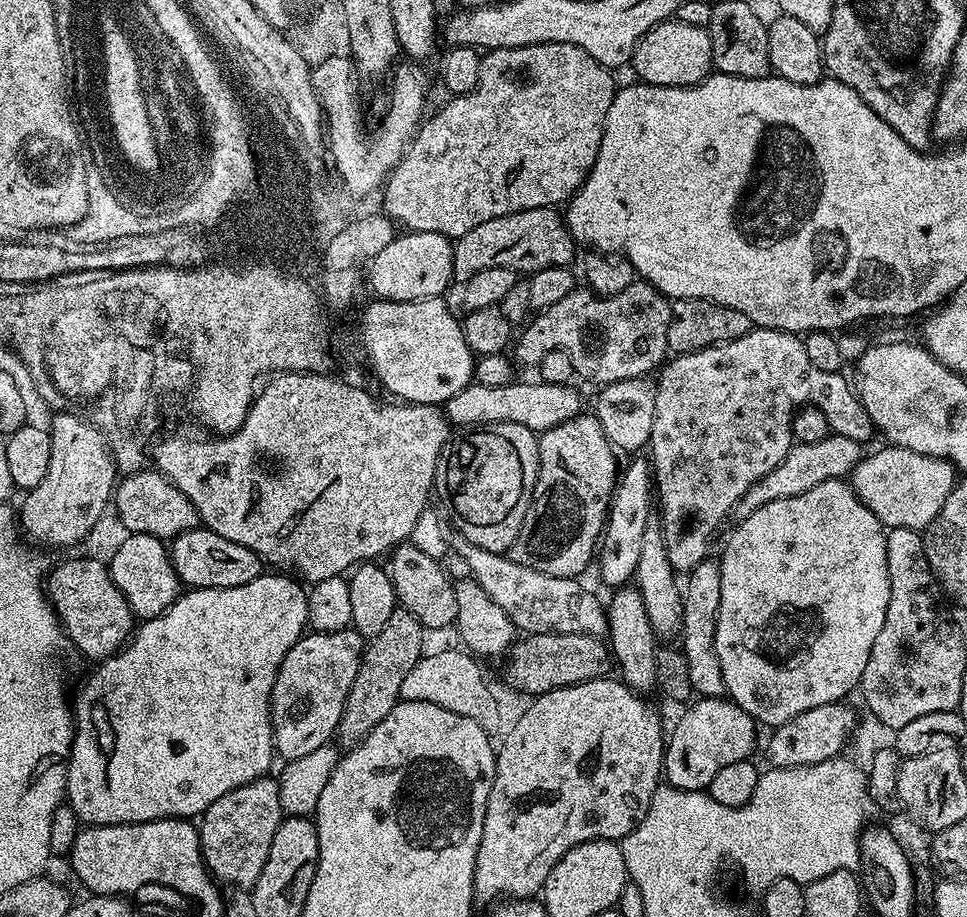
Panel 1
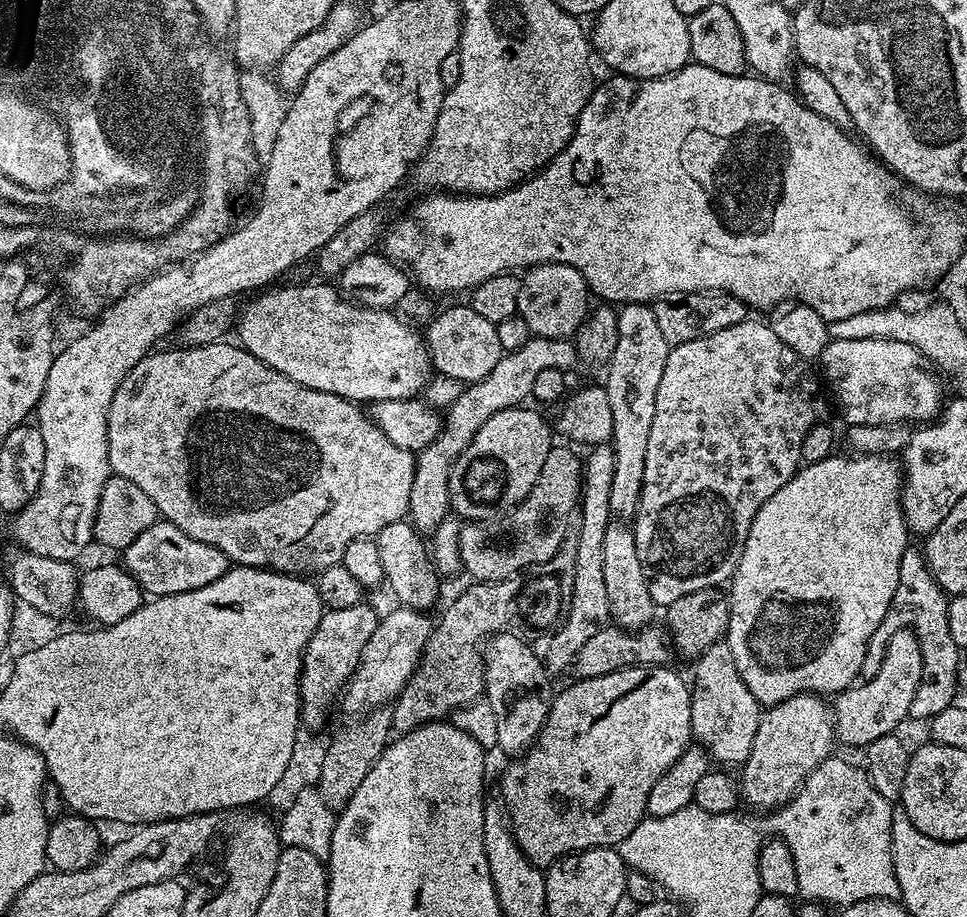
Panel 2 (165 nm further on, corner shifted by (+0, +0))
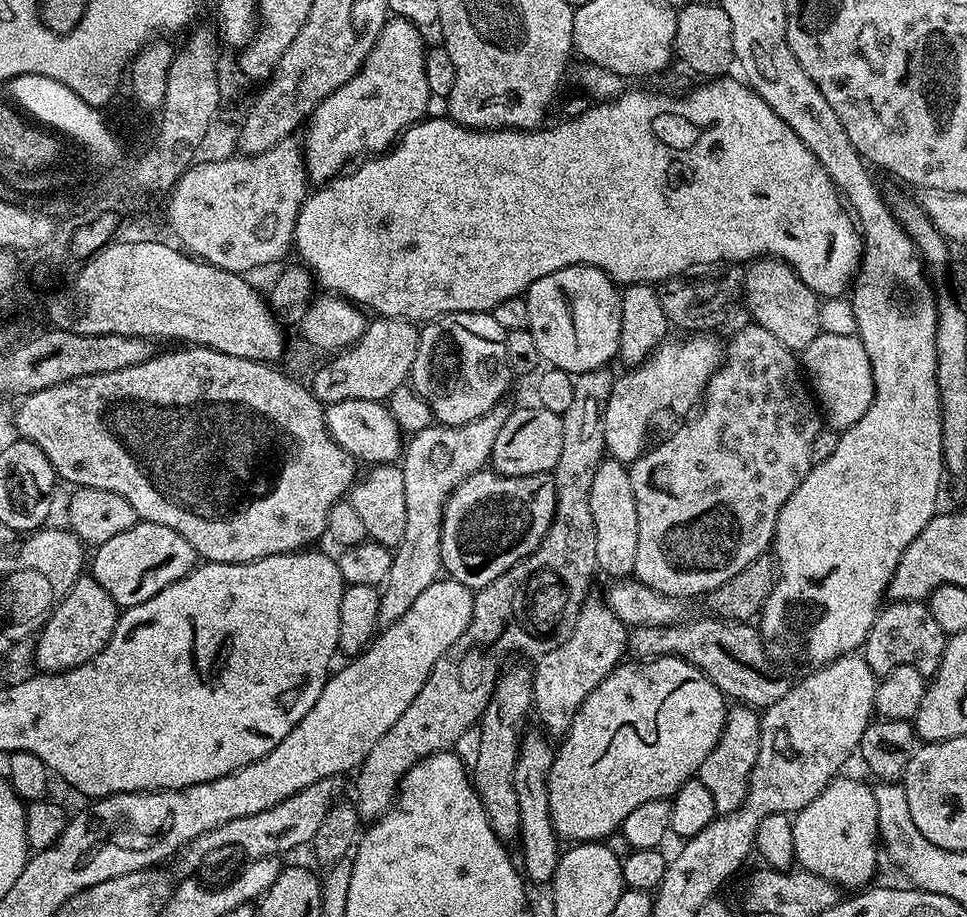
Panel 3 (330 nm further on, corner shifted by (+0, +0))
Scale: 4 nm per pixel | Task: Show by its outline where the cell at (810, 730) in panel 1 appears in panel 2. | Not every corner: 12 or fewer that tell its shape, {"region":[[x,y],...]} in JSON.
{"region":[[894,630],[878,674],[835,697],[836,740],[863,750],[909,719],[922,646]]}

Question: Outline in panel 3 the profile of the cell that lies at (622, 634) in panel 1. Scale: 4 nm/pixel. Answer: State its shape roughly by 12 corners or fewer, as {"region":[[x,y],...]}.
{"region":[[605,458],[590,486],[597,569],[631,577],[638,511],[631,474]]}

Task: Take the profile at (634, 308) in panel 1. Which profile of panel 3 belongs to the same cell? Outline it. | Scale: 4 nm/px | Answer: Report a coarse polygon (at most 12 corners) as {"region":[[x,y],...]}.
{"region":[[510,408],[411,433],[406,534],[378,618],[441,579],[444,503],[491,461]]}

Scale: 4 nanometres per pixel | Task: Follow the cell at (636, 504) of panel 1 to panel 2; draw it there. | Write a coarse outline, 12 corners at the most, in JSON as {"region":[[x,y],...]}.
{"region":[[648,304],[617,311],[603,381],[610,512],[628,522],[670,346]]}

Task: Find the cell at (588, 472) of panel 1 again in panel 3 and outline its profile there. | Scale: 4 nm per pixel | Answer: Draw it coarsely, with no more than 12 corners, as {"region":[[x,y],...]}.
{"region":[[475,472],[448,495],[443,571],[479,590],[550,530],[551,475]]}

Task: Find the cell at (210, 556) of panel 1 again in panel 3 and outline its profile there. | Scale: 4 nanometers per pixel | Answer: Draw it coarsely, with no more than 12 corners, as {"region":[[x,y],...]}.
{"region":[[137,522],[102,542],[90,575],[120,609],[197,567],[170,526]]}

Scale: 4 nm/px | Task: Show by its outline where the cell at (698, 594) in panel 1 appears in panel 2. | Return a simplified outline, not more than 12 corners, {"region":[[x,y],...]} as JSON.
{"region":[[730,646],[696,657],[690,722],[717,765],[750,758],[762,706]]}

